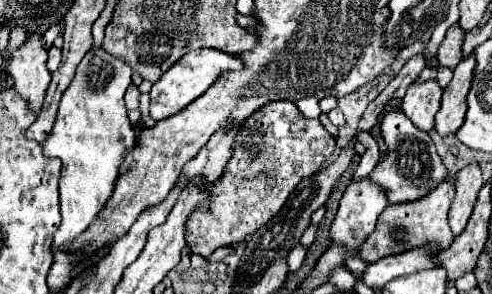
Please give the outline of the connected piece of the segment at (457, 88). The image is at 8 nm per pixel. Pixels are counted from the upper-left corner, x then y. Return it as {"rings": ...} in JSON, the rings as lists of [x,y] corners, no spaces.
{"rings":[[[470,55],[460,61],[454,69],[450,85],[444,89],[442,107],[436,113],[436,131],[446,137],[460,129],[466,115],[466,95],[472,85],[472,71],[476,67],[476,57]]]}

